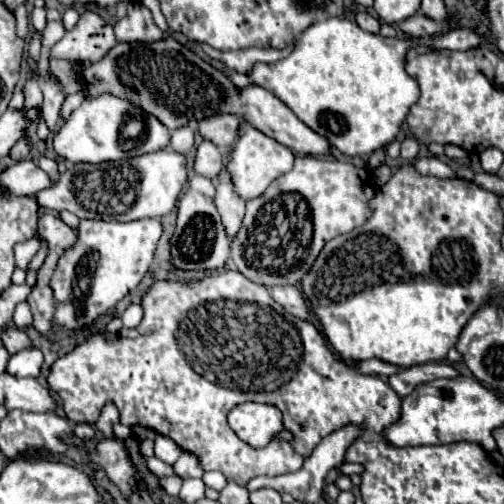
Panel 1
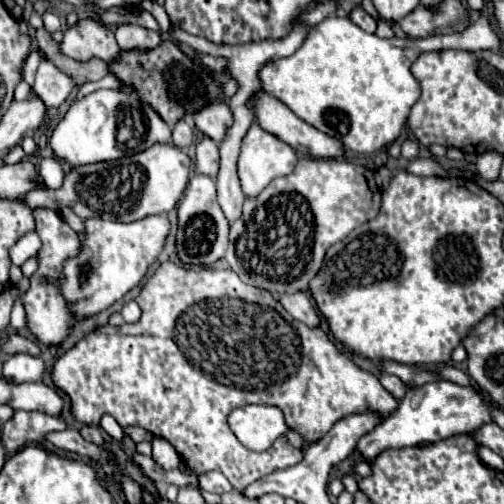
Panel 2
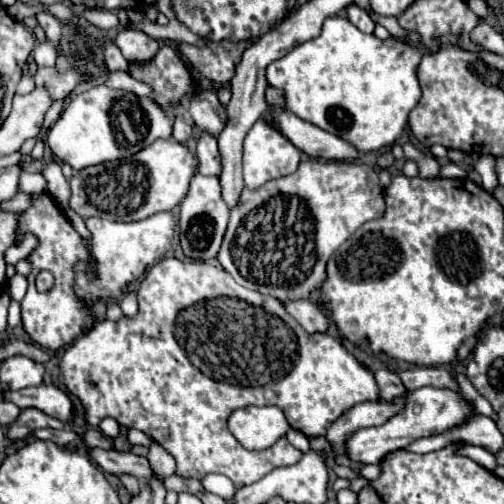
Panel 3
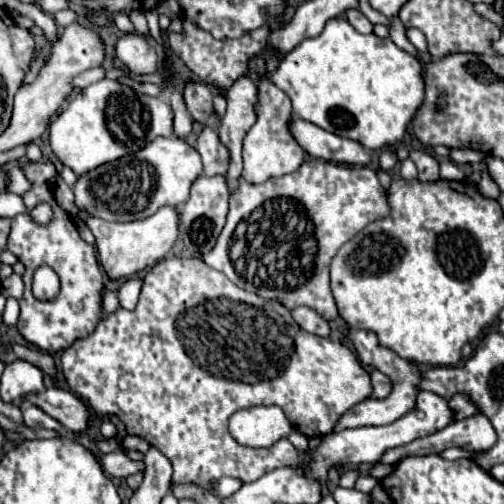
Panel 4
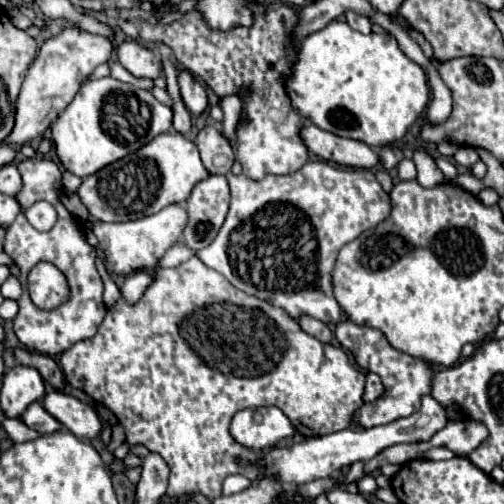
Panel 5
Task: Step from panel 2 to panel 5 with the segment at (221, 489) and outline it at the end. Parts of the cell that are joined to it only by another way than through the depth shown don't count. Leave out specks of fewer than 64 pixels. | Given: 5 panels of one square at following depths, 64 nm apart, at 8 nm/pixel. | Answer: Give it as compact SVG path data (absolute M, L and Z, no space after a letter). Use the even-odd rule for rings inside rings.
M230 476L224 480L224 494L236 494L236 492L242 492L250 486L252 482L246 480L244 476Z

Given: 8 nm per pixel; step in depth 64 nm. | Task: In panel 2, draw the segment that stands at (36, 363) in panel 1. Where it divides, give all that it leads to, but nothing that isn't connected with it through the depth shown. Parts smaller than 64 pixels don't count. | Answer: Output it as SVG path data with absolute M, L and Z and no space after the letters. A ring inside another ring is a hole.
M28 354L10 356L4 362L4 368L2 368L2 378L12 380L14 384L40 382L42 374L44 374L42 358L34 358L34 356L28 356Z

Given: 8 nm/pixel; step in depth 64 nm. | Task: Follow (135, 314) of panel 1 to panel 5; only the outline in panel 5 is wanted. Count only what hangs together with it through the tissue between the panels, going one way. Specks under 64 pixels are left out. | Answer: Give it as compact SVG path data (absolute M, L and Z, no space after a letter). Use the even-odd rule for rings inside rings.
M134 272L134 274L130 274L130 276L126 278L124 286L122 286L124 298L126 298L130 304L134 304L134 302L144 294L144 290L148 288L150 282L152 282L152 276L150 276L148 272Z

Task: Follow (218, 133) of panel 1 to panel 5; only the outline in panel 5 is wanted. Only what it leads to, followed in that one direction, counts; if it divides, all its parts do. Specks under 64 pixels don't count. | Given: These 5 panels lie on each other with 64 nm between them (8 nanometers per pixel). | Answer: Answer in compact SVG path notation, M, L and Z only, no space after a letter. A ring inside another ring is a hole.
M178 68L178 84L180 84L180 94L184 106L200 116L208 108L208 98L206 98L206 88L184 68Z

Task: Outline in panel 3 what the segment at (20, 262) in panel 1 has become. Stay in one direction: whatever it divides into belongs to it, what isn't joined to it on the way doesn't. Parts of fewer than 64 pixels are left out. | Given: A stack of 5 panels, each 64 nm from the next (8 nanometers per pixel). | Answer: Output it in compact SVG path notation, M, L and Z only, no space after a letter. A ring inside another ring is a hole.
M28 234L20 244L8 248L8 252L4 254L6 264L16 264L18 260L24 260L24 258L36 248L36 244L38 244L38 240L36 240L32 234Z

